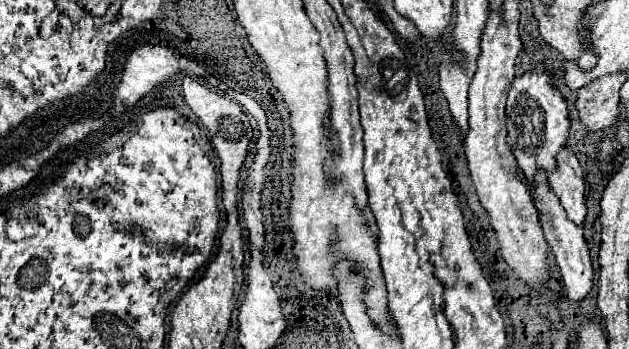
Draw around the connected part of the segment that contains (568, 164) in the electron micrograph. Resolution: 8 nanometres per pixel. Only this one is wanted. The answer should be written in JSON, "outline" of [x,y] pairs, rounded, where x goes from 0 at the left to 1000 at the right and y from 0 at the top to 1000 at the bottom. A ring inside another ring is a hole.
{"outline":[[[895,427],[895,438],[886,444],[886,467],[889,484],[870,507],[876,547],[889,564],[895,599],[901,605],[901,622],[914,645],[927,650],[933,622],[927,484],[908,427]]]}

